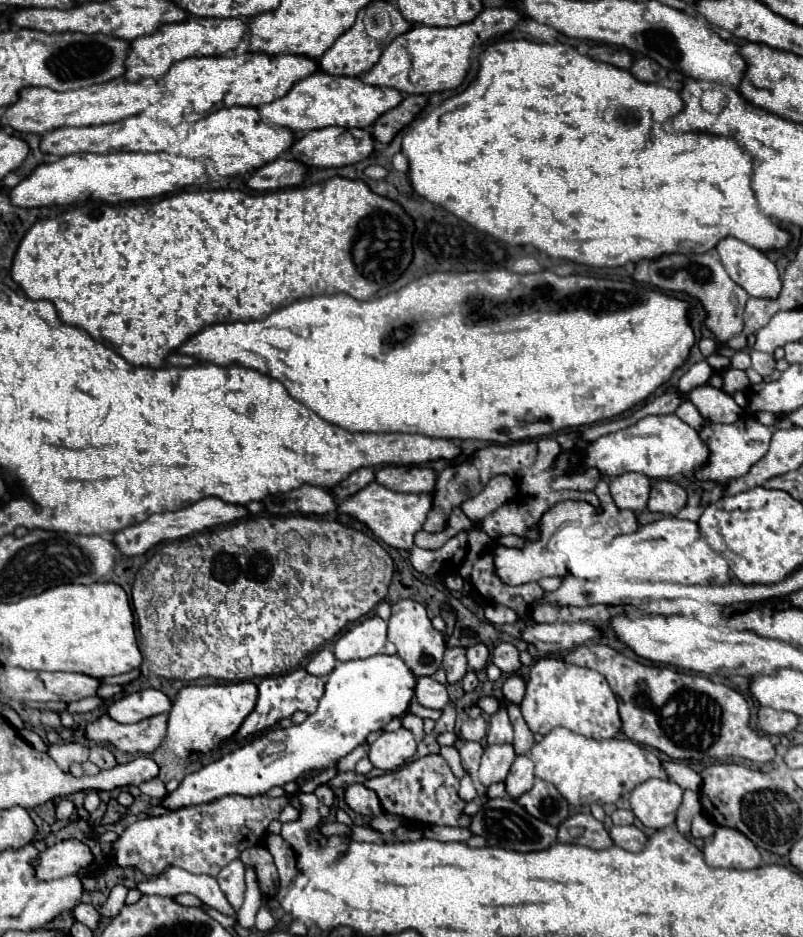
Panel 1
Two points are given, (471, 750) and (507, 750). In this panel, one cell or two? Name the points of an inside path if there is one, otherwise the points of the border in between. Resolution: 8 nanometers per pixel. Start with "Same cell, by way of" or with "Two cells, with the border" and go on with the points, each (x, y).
Two cells, with the border (475, 778), (477, 776), (482, 755), (484, 754), (484, 745)

